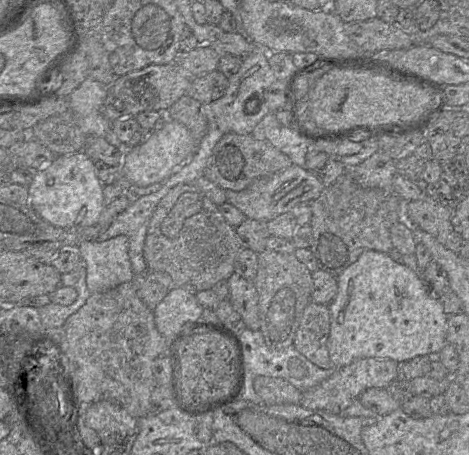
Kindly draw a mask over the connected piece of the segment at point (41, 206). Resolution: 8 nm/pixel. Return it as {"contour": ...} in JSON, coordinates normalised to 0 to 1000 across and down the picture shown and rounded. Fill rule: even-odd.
{"contour":[[[175,332],[119,343],[111,356],[79,371],[60,409],[62,451],[96,486],[128,501],[186,499],[207,490],[226,451],[220,433],[220,409],[205,387],[200,356]]]}

